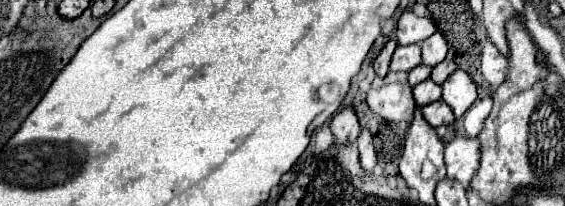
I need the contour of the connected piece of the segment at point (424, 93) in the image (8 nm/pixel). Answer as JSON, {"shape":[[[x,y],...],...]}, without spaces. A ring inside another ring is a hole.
{"shape":[[[430,78],[424,80],[424,82],[420,82],[420,84],[414,88],[414,100],[416,100],[416,104],[418,104],[420,108],[426,106],[426,104],[430,104],[430,102],[440,100],[440,96],[442,96],[442,88],[440,88],[438,84],[434,84]]]}

